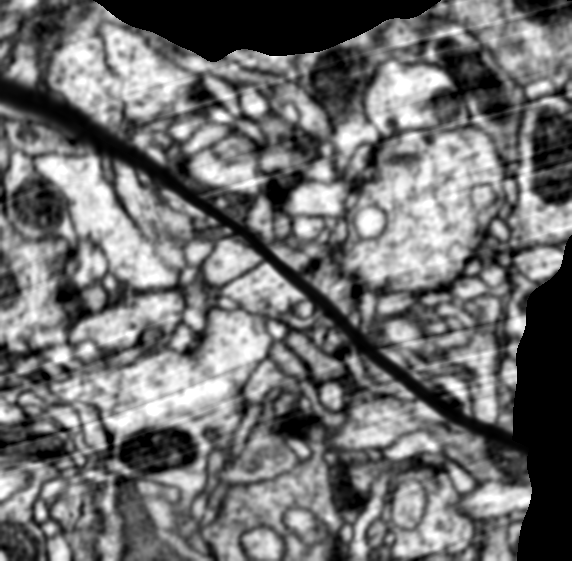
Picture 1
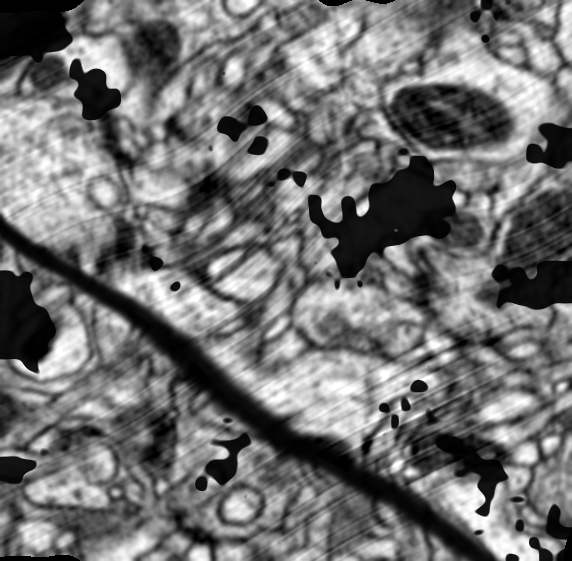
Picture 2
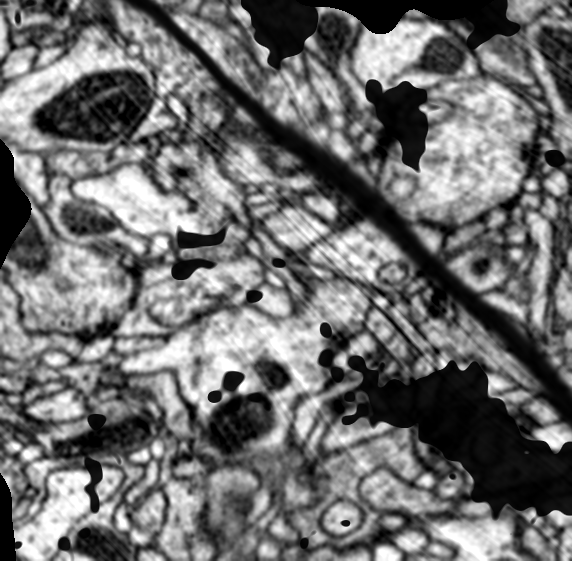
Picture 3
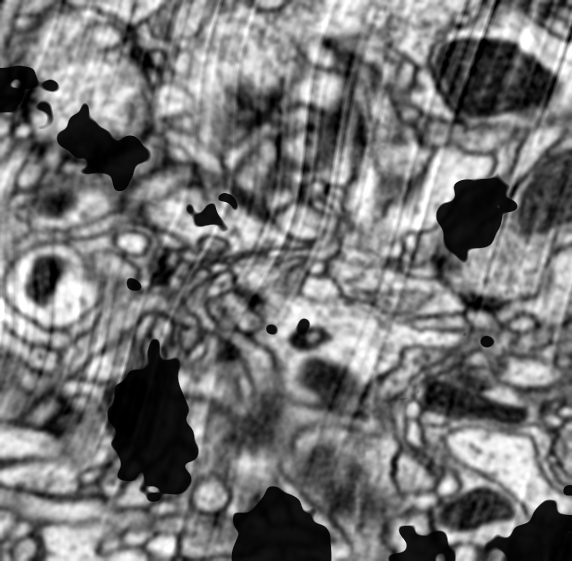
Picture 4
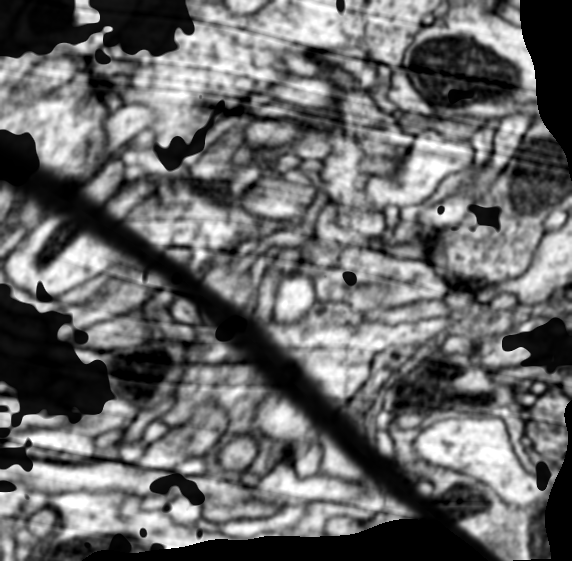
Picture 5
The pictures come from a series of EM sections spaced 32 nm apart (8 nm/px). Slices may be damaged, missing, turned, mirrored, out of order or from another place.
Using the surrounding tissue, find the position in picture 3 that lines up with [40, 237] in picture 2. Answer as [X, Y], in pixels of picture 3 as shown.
[484, 208]

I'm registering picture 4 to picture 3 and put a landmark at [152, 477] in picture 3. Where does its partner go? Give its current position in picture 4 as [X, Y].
[413, 437]

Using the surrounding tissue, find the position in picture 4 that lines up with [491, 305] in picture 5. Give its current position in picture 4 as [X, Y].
[510, 324]

